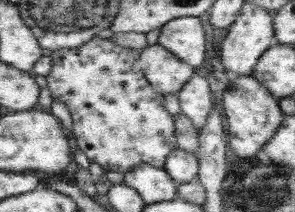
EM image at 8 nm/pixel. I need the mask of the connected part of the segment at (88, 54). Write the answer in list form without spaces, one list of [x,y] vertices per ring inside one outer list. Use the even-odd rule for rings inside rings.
[[[94,36],[75,48],[51,50],[50,69],[45,75],[52,100],[63,103],[70,113],[73,129],[70,139],[74,148],[82,151],[88,161],[107,171],[127,172],[132,166],[147,163],[163,169],[166,156],[175,148],[174,122],[164,107],[162,95],[144,79],[137,64],[139,50],[123,48],[110,40]]]

